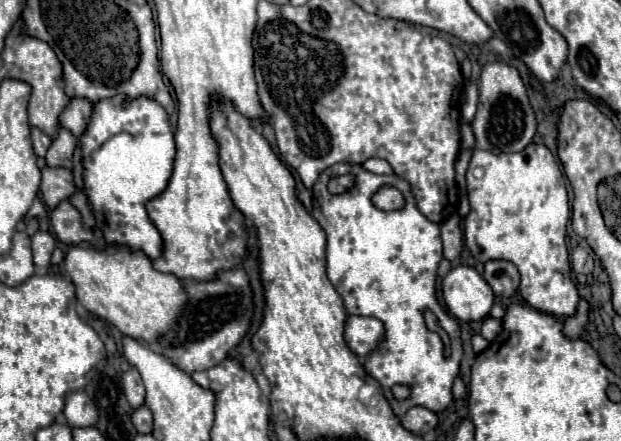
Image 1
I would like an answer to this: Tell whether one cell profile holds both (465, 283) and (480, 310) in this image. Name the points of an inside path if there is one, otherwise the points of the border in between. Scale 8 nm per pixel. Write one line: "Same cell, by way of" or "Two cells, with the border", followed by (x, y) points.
Same cell, by way of (479, 297)

